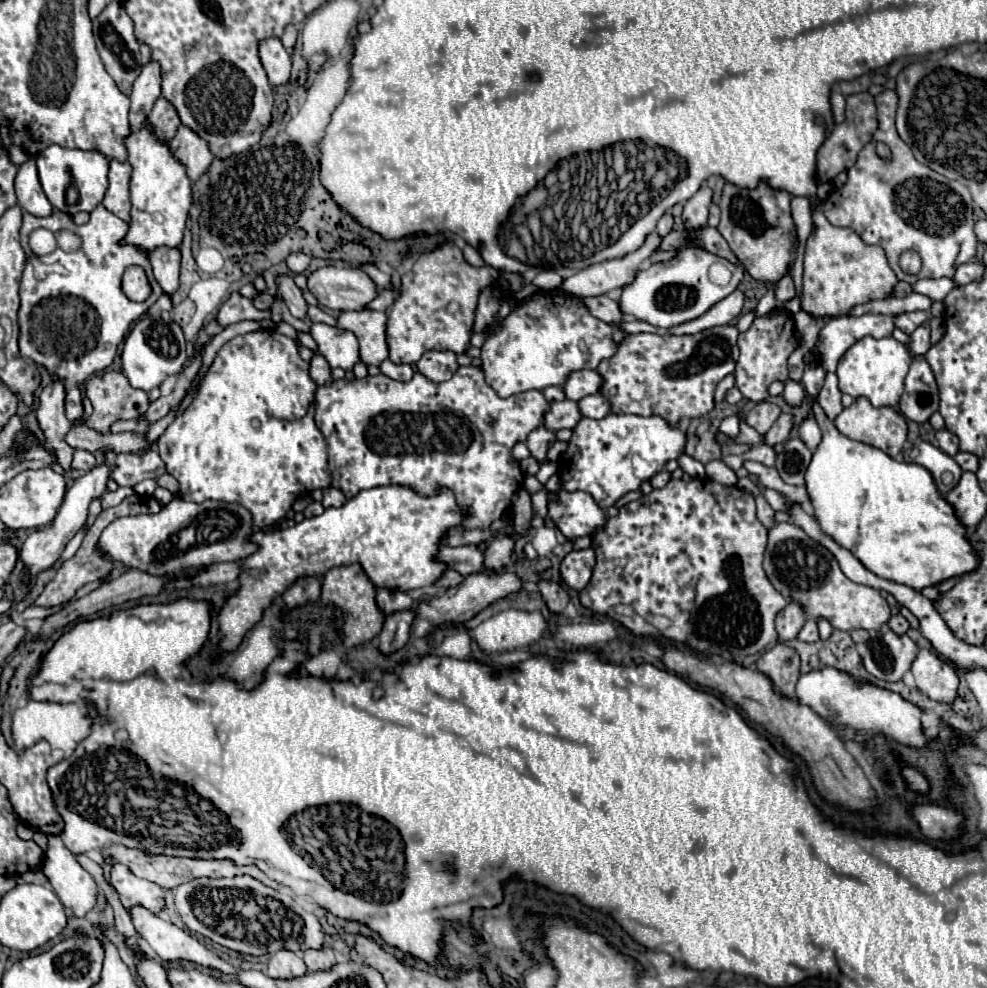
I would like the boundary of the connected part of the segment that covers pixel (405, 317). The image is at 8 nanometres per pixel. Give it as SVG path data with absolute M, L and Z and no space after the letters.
M443 244L417 262L401 278L401 296L387 316L389 358L395 364L415 364L427 350L451 350L463 354L471 344L477 296L499 278L491 266L475 268L455 244Z

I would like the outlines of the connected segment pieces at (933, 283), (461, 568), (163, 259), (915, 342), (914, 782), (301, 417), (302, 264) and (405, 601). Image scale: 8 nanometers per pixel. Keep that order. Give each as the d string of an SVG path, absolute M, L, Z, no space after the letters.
M939 278L939 280L917 280L913 284L913 292L917 294L925 294L931 300L943 300L951 288L953 288L953 280L951 278Z
M473 544L457 546L457 548L445 546L439 550L439 560L443 560L449 568L457 570L463 576L485 570L485 550Z
M167 246L155 248L149 252L149 262L161 288L167 294L173 294L179 288L179 268L181 268L179 248L167 248Z
M929 324L919 326L911 334L911 340L909 340L907 348L909 348L911 356L925 356L925 352L931 348L931 344L929 344Z
M903 766L901 768L901 776L907 782L907 786L919 794L929 794L929 780L925 778L925 774L921 770L917 770L915 766Z
M259 330L235 336L223 344L207 376L201 380L193 404L189 404L157 440L157 450L167 466L167 472L179 482L179 496L191 502L203 502L207 498L239 502L251 510L255 526L263 530L283 520L291 504L301 494L329 488L331 476L327 466L327 446L313 420L315 412L311 412L315 390L317 384L309 376L309 362L301 360L297 342L277 330Z
M289 254L285 262L287 262L287 266L289 266L289 270L291 270L293 274L303 274L303 272L307 270L311 258L305 256L305 254Z
M377 588L377 604L385 614L413 608L413 598L407 592L391 590L391 588Z

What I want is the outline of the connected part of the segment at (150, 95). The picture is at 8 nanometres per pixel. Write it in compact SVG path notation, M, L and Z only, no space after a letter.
M151 60L143 66L143 72L133 84L131 92L131 112L129 112L129 124L131 130L139 130L145 122L145 116L151 112L155 100L161 96L161 66Z

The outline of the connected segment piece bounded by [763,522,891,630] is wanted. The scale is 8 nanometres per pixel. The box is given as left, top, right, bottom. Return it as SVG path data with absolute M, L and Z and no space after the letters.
M777 524L769 530L769 544L765 550L765 572L773 586L787 598L797 600L811 616L823 616L837 630L877 630L889 622L891 612L887 600L879 590L851 582L839 568L835 556L809 538L795 524Z

